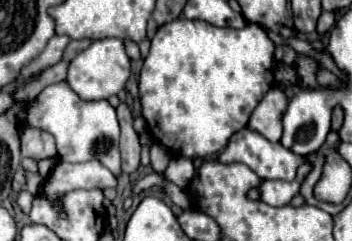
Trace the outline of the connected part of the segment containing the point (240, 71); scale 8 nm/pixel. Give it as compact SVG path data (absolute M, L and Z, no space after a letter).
M180 17L162 25L152 37L150 53L142 65L140 101L148 131L180 157L214 157L222 151L228 139L246 127L250 113L274 85L274 43L260 25L248 23L244 29L220 29L204 21Z

